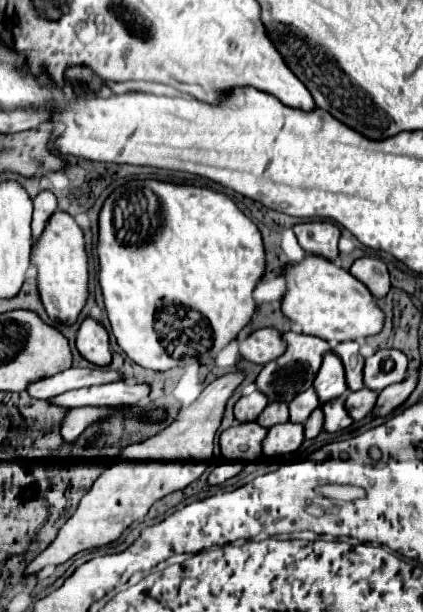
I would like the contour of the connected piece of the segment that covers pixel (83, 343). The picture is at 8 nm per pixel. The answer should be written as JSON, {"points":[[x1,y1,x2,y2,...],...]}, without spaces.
{"points":[[93,317,83,319,83,323,77,331,77,349,87,361,91,361,99,367,105,367,111,363,109,335,107,335,105,327]]}

